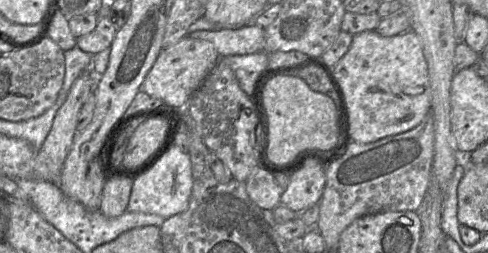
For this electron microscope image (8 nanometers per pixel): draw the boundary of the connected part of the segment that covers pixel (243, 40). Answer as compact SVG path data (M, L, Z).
M255 22L239 28L197 30L187 36L211 42L221 57L260 52L265 45L265 29Z

